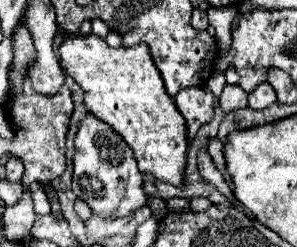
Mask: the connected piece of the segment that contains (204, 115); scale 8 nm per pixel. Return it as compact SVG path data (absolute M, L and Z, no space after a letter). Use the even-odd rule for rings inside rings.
M207 86L183 88L183 92L175 96L177 110L187 122L187 140L193 140L199 126L207 124L213 118L213 102L215 96Z

